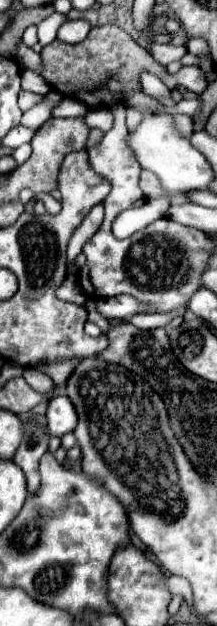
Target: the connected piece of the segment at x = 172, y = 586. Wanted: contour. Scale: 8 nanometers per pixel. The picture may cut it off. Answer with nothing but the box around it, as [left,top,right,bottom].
[167,575,191,607]

